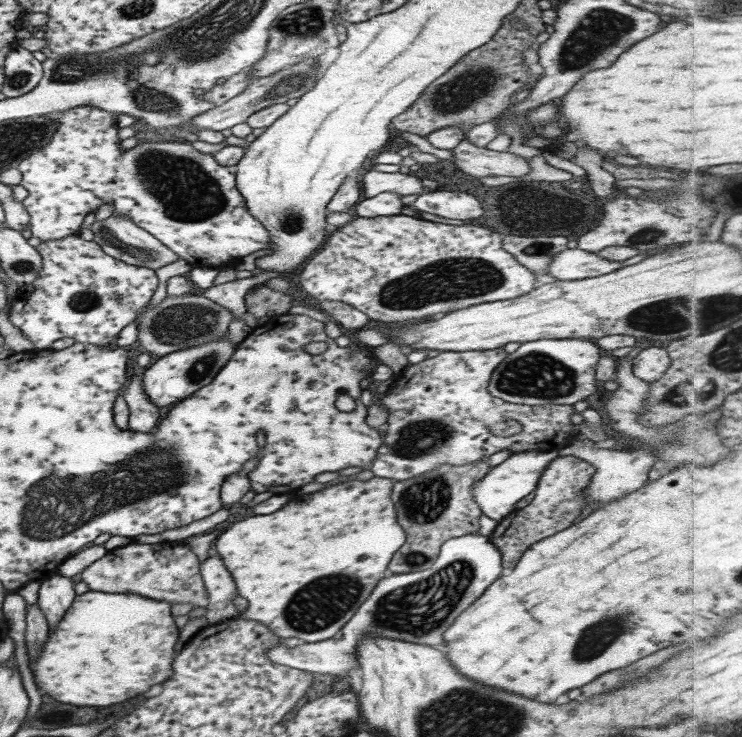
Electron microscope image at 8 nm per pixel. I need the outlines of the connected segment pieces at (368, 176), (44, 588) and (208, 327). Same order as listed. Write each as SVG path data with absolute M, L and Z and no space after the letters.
M369 170L361 180L361 198L373 198L380 192L394 192L400 197L408 194L421 194L424 187L417 174L385 173Z
M55 574L40 582L36 603L49 626L53 626L61 620L74 598L73 582L69 577Z
M185 294L179 296L165 295L157 305L145 308L132 320L136 326L136 339L139 342L139 350L149 354L152 359L161 358L177 350L195 348L213 339L221 338L227 333L227 325L233 320L233 316L226 308L207 300L200 294Z

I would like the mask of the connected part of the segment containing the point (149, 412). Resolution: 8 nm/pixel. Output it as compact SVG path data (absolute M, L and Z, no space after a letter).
M135 375L122 392L128 408L128 428L135 432L148 433L159 420L159 409L144 394L142 380Z

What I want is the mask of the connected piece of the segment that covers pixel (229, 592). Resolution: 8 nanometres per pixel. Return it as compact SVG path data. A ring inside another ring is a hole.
M211 556L198 566L202 583L206 588L208 603L204 617L209 625L235 618L238 613L231 603L235 596L235 586L229 572L223 568L217 556Z

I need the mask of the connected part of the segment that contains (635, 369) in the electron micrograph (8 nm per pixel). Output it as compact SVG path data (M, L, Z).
M645 348L632 359L632 373L644 383L651 384L667 370L670 359L663 348Z

